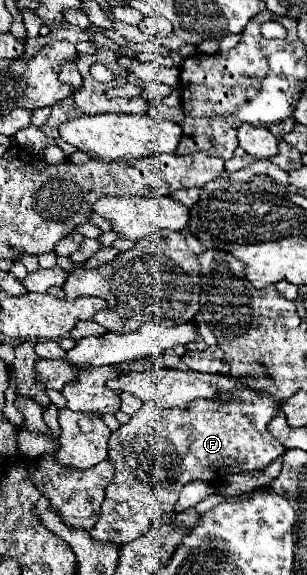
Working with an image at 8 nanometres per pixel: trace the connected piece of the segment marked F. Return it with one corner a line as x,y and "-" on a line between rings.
247,388
231,390
231,402
217,404
217,398
205,400
197,398
187,408
169,408
157,406
155,402
145,402
127,424
109,436
109,460
115,466
115,478
105,490
105,500
101,504
101,514
97,524
91,530
91,536
97,540
113,540
115,544
125,544
145,534
153,520
165,514
171,514
179,492
187,482
193,480
215,480
223,474
231,472
247,472
247,470
263,470
271,464
285,448
267,432
267,424
277,414
279,402
259,396

